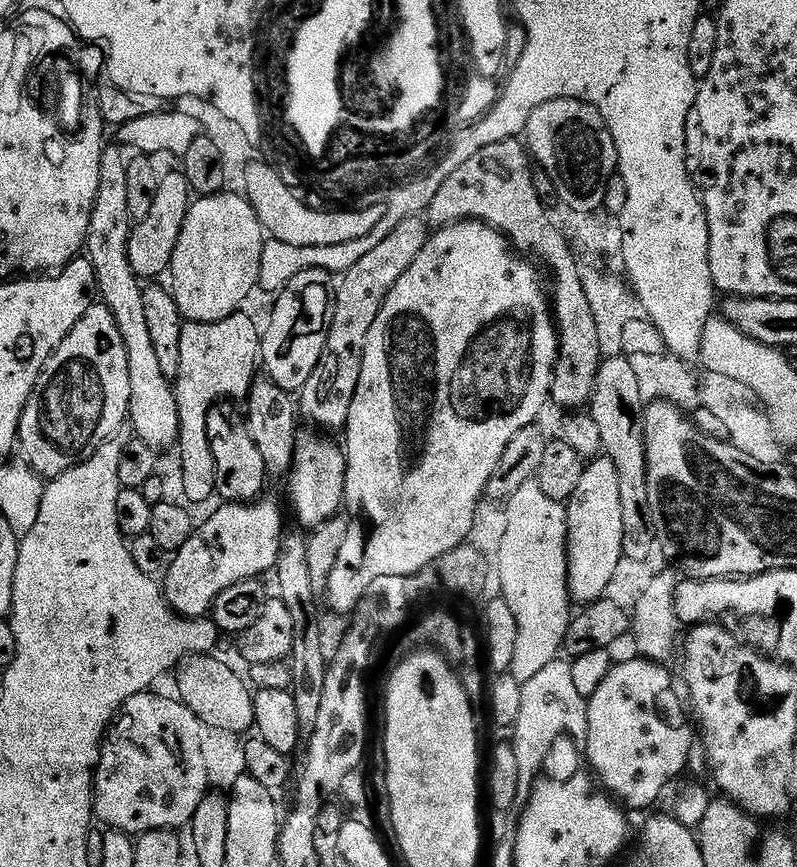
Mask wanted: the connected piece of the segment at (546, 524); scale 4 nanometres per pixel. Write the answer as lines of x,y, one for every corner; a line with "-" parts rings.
536,482
523,484
516,493
508,497
506,507
512,512
512,520
508,520
504,552
500,552
500,572
504,572
504,592
508,592
505,600
512,600
509,609
516,623
510,675
522,685
530,682
534,674
541,672
545,666
550,666
550,662
561,655
564,635
567,634
574,615
572,592
568,589
568,509
561,501
550,498

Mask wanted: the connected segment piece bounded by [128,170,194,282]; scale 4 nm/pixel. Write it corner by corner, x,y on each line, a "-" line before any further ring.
183,171
164,172
160,178
158,194
154,198
154,207
146,218
135,221
130,242
128,243
128,257
134,274
141,281
152,282
155,276
160,276
169,271
174,258
174,250
178,246
178,238
182,234
182,226
186,222
188,206
194,199
193,193
188,186
188,179

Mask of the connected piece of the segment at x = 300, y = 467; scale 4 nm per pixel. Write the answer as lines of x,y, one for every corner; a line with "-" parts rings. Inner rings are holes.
308,431
312,432
306,433
305,436
303,433
296,441
292,467
286,476
286,482
288,482
288,496
292,499
292,508
296,511
297,518
305,524
305,529
311,530
341,511
344,502
344,475
346,474
348,461
346,459
345,449
341,445
339,448
334,441
327,440
324,437
327,435
321,434
319,431

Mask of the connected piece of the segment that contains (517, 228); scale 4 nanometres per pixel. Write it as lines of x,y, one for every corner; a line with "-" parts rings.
519,139
494,142
486,150
478,150
462,167
454,170
446,182
442,182
434,202
430,202
426,220
432,226
447,226
465,218
479,220
497,228
508,237
513,249
533,248
548,263
556,281
550,284
550,307
554,313
556,334
560,338
560,353
552,371
551,403
564,410
584,410
592,403
595,378
602,357
598,346
598,325
594,322
594,310
582,290
581,265
572,257
573,245
563,231
552,225
549,209
538,200
531,182
533,161

